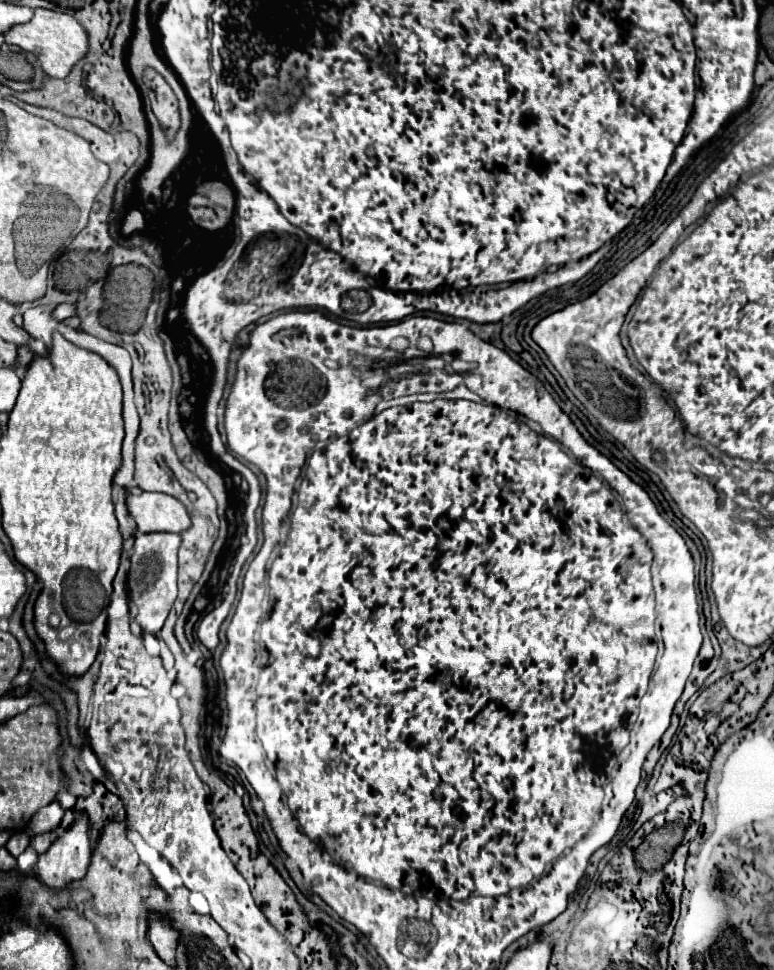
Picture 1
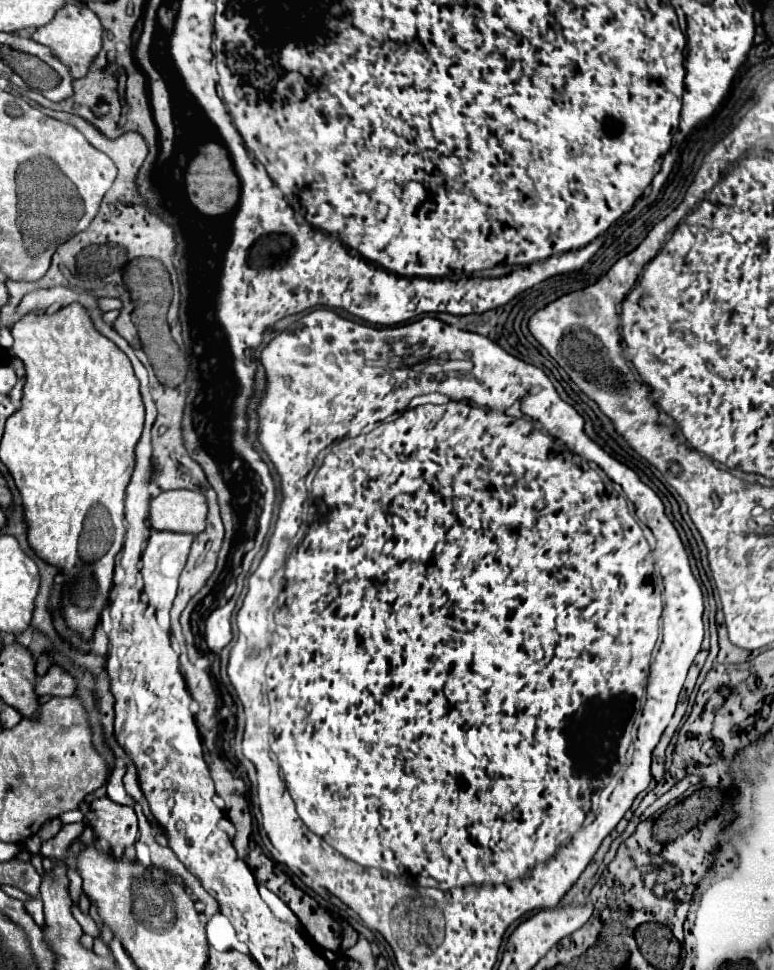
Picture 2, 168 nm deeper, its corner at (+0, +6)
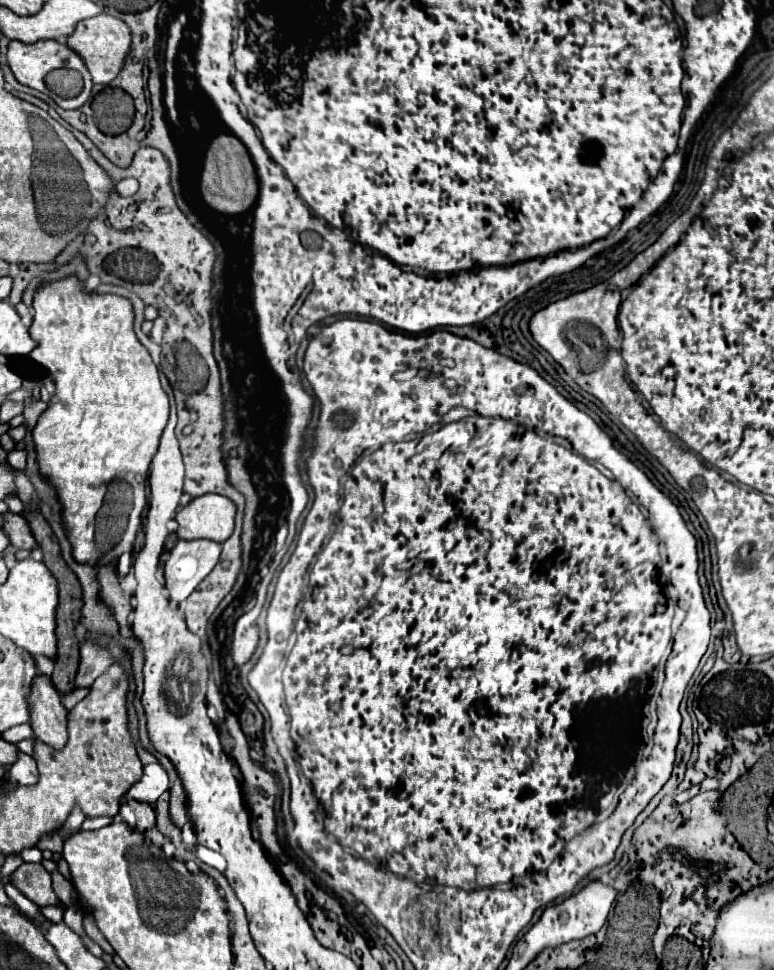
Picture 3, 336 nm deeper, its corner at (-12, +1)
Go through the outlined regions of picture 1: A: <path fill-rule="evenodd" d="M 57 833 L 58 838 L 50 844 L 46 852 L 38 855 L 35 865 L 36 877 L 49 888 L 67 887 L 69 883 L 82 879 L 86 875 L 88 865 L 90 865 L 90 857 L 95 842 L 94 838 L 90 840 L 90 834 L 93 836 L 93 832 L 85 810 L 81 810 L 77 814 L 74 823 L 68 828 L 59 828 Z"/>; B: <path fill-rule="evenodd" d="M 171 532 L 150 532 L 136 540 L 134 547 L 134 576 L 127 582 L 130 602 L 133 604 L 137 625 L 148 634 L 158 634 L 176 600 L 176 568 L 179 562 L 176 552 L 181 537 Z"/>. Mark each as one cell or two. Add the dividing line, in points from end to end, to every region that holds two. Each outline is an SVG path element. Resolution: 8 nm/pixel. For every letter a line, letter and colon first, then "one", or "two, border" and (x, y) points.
A: one
B: one

